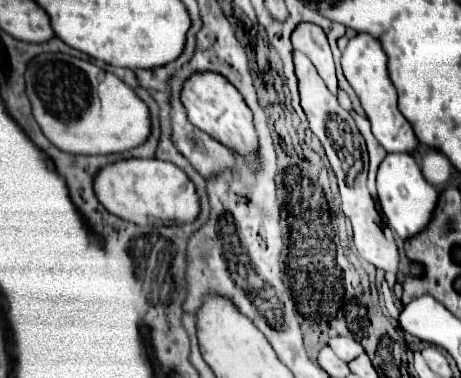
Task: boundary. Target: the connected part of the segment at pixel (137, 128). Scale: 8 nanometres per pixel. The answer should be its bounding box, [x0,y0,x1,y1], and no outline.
[27,54,151,154]

